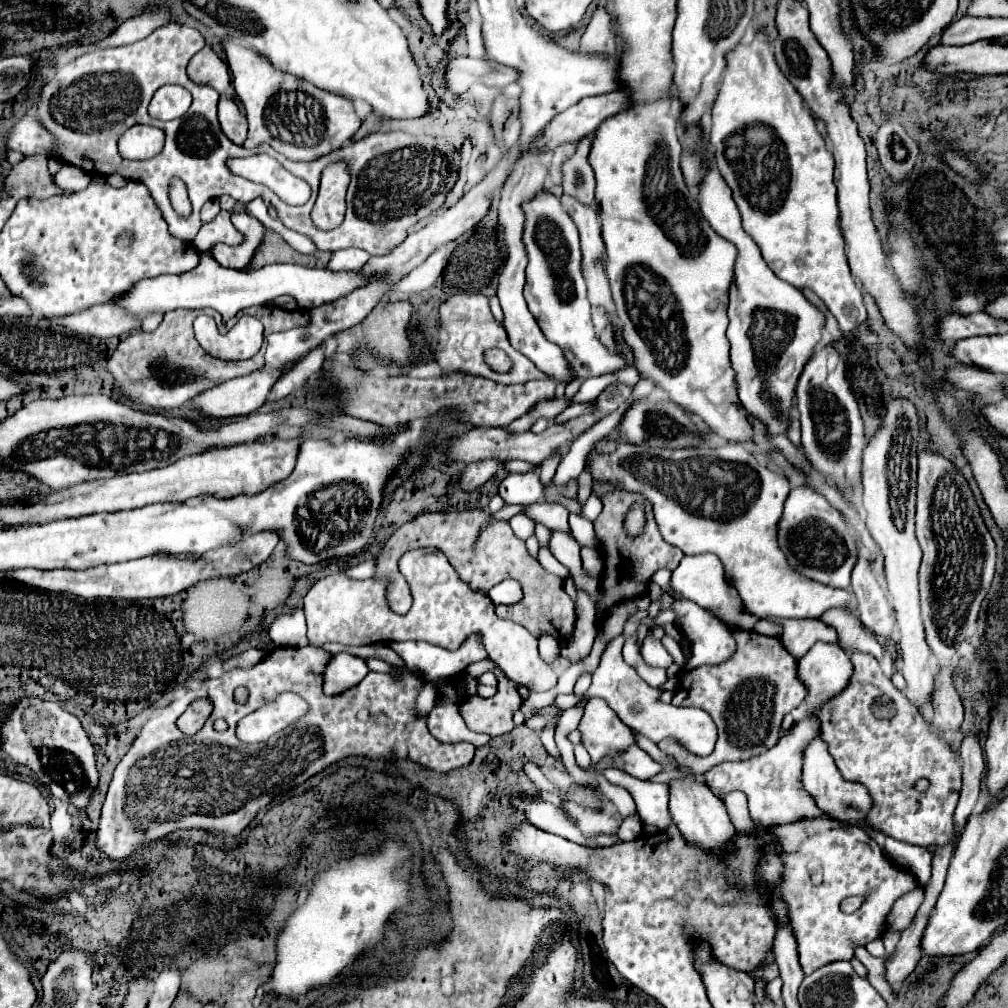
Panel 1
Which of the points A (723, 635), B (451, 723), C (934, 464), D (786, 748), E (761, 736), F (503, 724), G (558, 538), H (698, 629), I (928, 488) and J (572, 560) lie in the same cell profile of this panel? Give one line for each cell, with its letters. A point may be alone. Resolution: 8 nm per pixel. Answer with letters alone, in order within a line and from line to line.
A H
B
C I
D
E
F
G J

